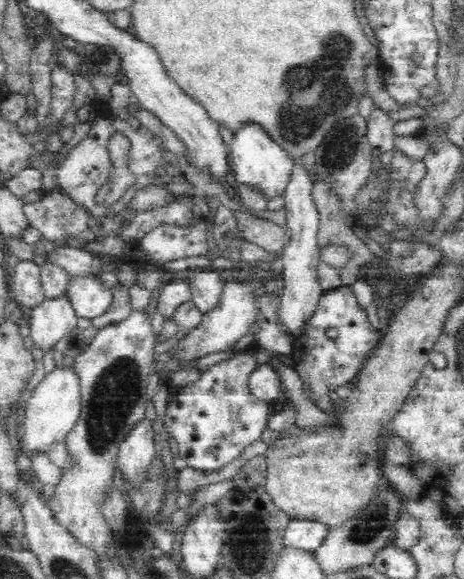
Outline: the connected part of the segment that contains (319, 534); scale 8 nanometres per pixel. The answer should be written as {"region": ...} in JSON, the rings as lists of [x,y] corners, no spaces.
{"region":[[[291,517],[282,527],[282,550],[297,549],[312,552],[323,543],[328,527],[318,521]]]}

